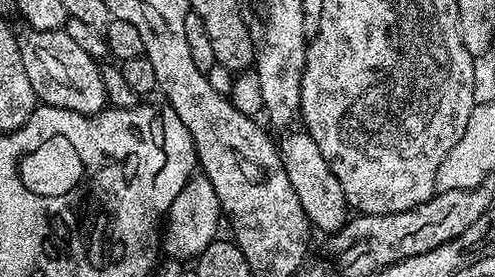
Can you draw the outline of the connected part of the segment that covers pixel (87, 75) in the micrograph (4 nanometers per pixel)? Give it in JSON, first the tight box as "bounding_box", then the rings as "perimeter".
{"bounding_box":[19,29,108,115],"perimeter":[[[65,29],[58,31],[28,30],[19,44],[21,61],[25,61],[25,73],[29,73],[29,85],[33,85],[36,100],[40,104],[69,109],[82,115],[96,115],[108,106],[105,84],[100,64]]]}

